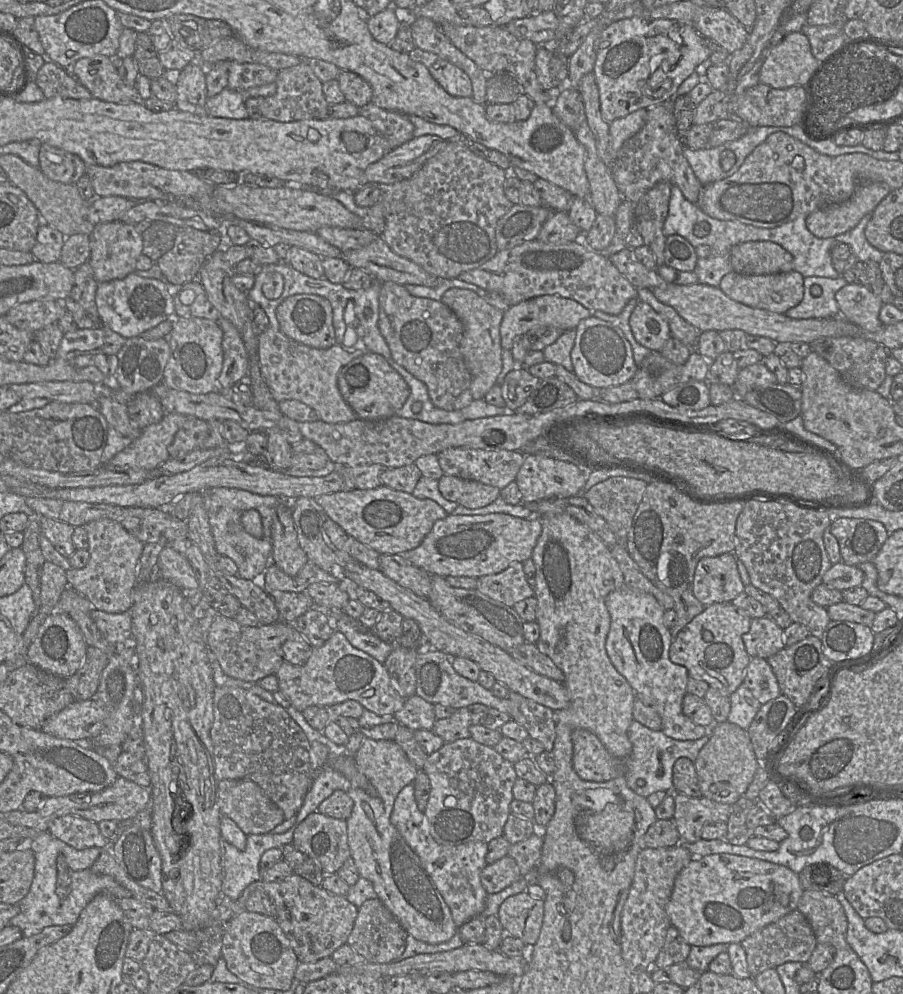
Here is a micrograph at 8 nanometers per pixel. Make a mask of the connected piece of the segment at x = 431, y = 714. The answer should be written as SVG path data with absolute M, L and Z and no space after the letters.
M417 694L407 698L403 707L393 716L400 725L412 730L432 730L436 721L434 704Z

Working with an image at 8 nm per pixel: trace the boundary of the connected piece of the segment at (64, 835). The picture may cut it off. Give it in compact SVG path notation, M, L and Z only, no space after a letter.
M75 815L56 818L48 830L53 836L75 849L104 847L110 840L104 837L96 822Z

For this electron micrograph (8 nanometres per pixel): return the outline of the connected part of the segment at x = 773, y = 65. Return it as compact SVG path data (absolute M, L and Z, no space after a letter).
M793 32L769 49L759 81L775 89L806 87L818 64L807 36L802 32Z

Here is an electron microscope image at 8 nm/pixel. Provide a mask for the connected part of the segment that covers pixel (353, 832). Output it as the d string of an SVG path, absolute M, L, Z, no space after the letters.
M366 738L354 758L361 772L377 791L376 796L371 796L359 788L350 787L347 790L353 800L351 815L346 820L347 840L359 875L373 884L378 899L408 934L429 944L449 941L458 931L451 910L418 855L390 821L398 793L415 780L420 769L409 761L401 747L393 740Z

